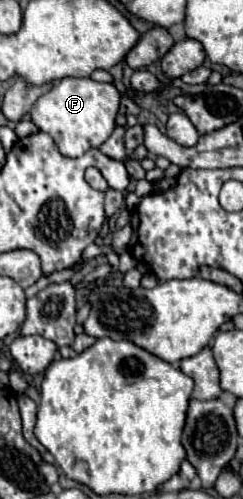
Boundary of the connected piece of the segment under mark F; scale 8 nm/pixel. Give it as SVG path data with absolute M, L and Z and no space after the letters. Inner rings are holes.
M64 77L60 79L46 95L42 95L36 105L30 111L30 121L38 127L38 131L48 133L54 141L56 147L60 149L62 155L66 157L82 157L88 149L100 147L114 131L116 115L120 107L120 93L112 83L98 83L94 79L76 79L76 77Z

